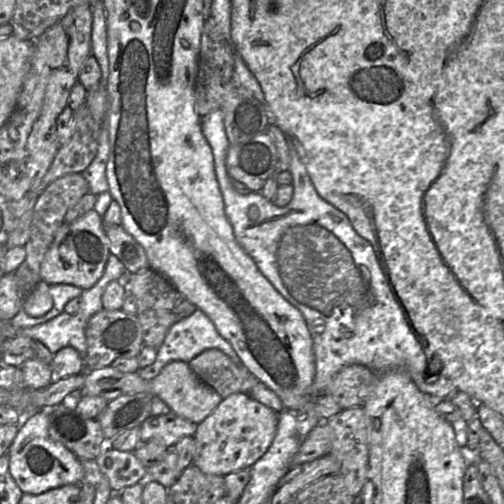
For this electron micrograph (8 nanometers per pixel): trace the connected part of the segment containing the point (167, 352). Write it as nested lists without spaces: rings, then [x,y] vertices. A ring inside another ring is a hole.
[[[197,308],[190,316],[170,327],[162,345],[157,350],[157,357],[154,363],[145,368],[139,368],[138,374],[145,380],[151,380],[171,361],[180,360],[188,363],[201,352],[212,348],[219,349],[229,356],[235,364],[242,365],[242,361],[232,345],[219,334],[211,319]]]

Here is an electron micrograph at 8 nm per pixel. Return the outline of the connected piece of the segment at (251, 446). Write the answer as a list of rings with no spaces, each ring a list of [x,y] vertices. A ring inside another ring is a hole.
[[[247,393],[223,398],[215,410],[197,424],[192,465],[206,474],[225,476],[250,468],[267,451],[276,436],[279,413]]]

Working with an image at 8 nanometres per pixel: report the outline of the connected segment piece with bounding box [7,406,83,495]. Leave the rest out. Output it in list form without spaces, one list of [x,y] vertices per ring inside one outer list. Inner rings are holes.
[[[45,406],[26,423],[17,424],[20,428],[7,454],[10,474],[23,494],[38,495],[64,485],[80,484],[83,478],[80,460],[49,435],[49,418],[54,410],[54,406]]]

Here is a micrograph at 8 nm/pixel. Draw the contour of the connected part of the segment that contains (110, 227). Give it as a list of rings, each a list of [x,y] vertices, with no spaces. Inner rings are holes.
[[[112,200],[106,213],[102,216],[102,220],[109,251],[121,261],[127,271],[136,274],[149,268],[144,248],[122,226],[120,208],[117,202]]]

